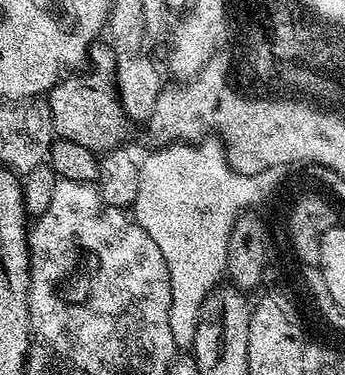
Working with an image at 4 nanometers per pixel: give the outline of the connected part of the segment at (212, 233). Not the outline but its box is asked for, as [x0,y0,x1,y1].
[131,143,249,351]

